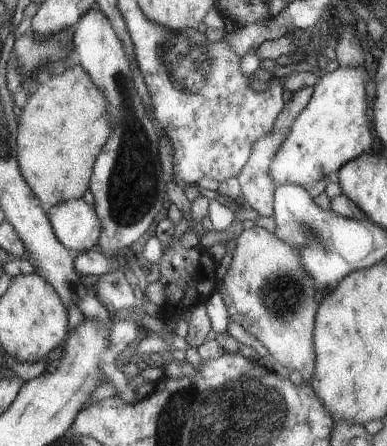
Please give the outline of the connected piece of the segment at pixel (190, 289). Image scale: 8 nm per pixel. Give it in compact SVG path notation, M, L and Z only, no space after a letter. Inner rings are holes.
M168 218L162 219L155 227L154 235L160 240L164 249L157 263L159 265L159 280L166 291L166 300L158 306L157 317L168 324L168 321L176 315L180 316L184 309L191 309L196 304L204 303L214 287L214 259L208 253L207 248L199 244L190 249L180 245L180 240L170 241L174 229L174 223Z

